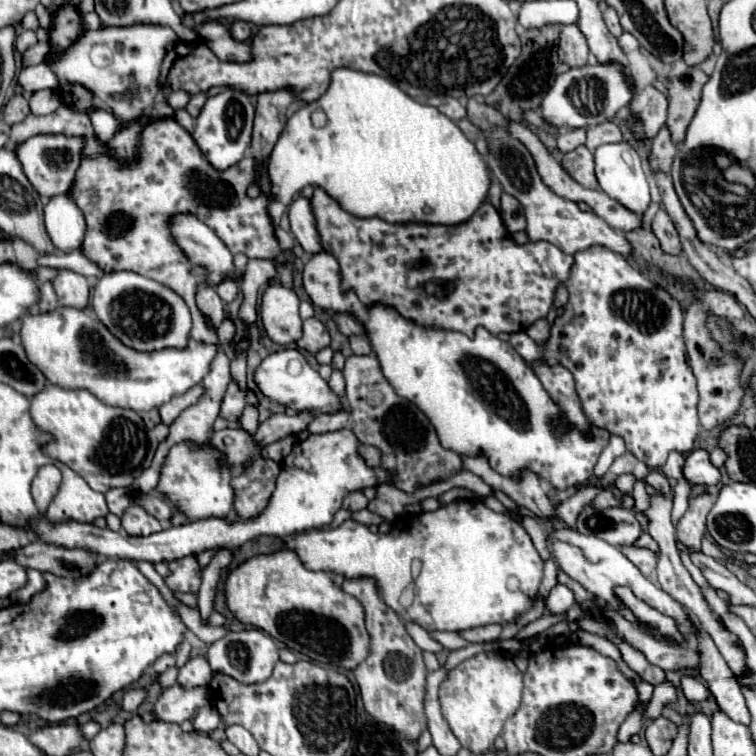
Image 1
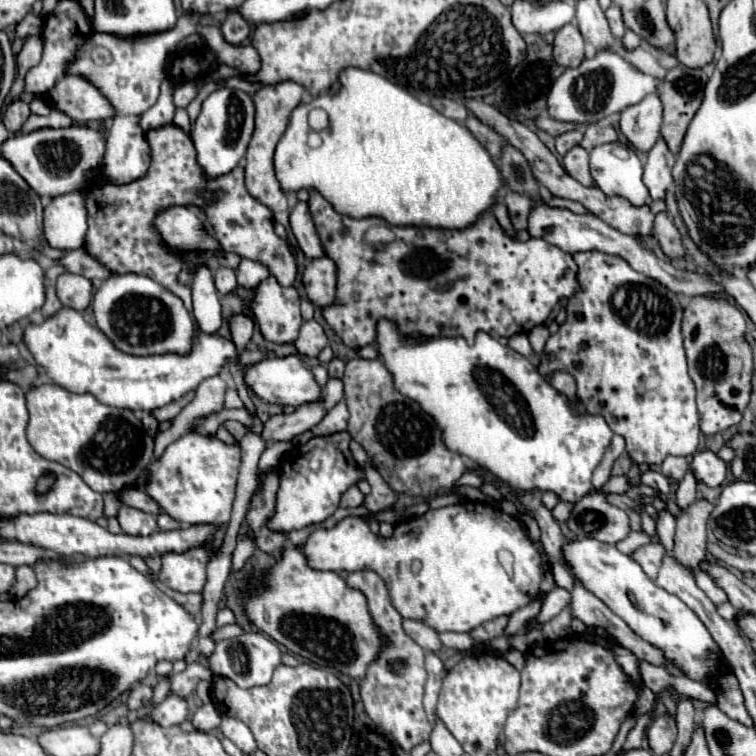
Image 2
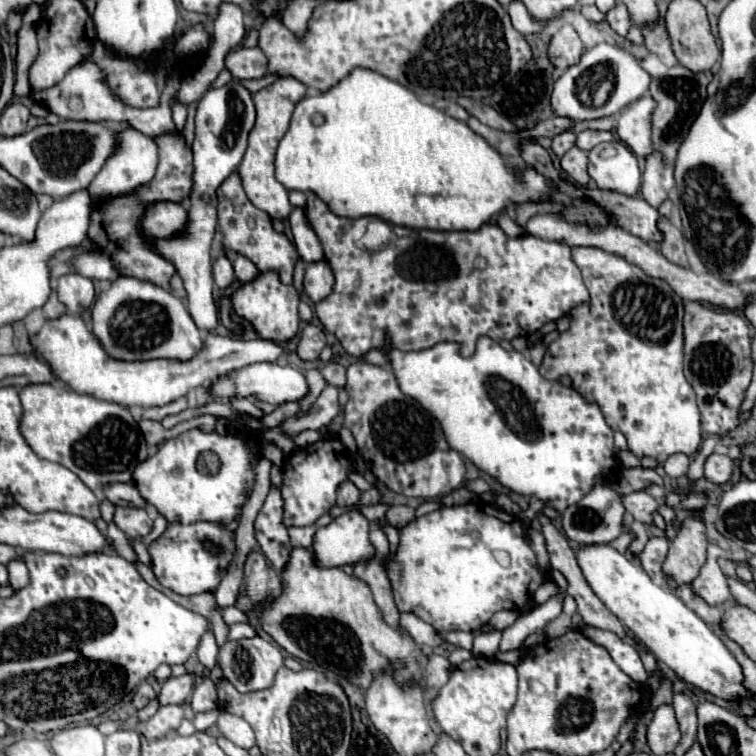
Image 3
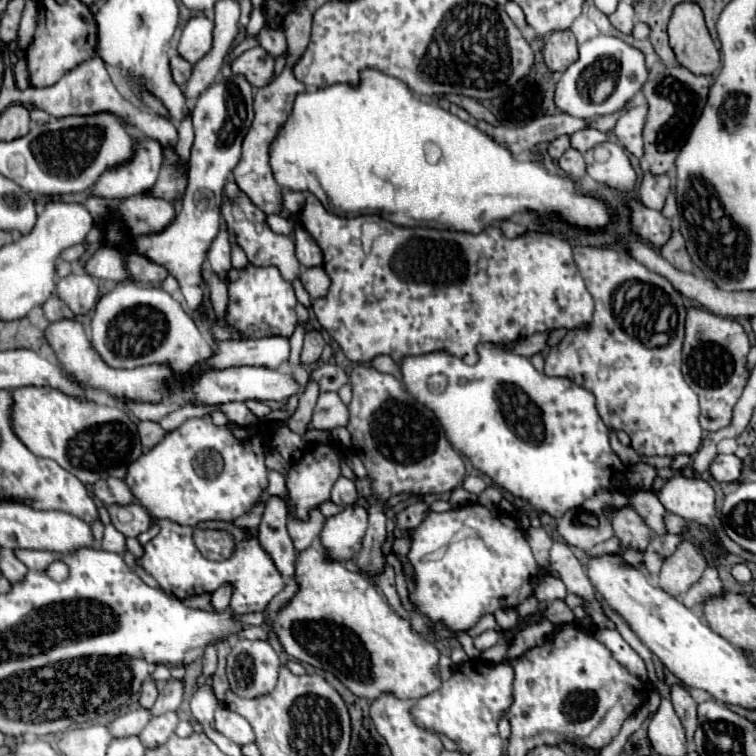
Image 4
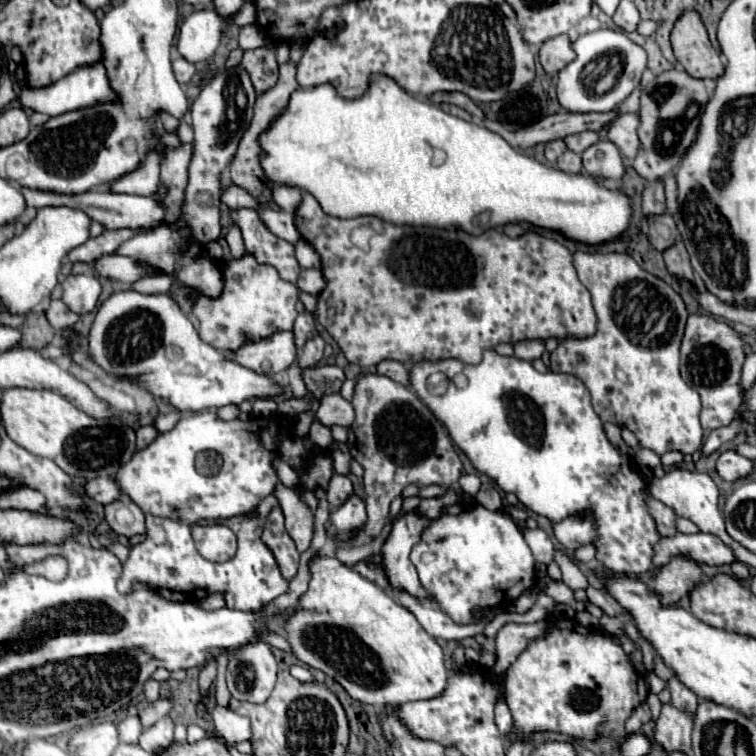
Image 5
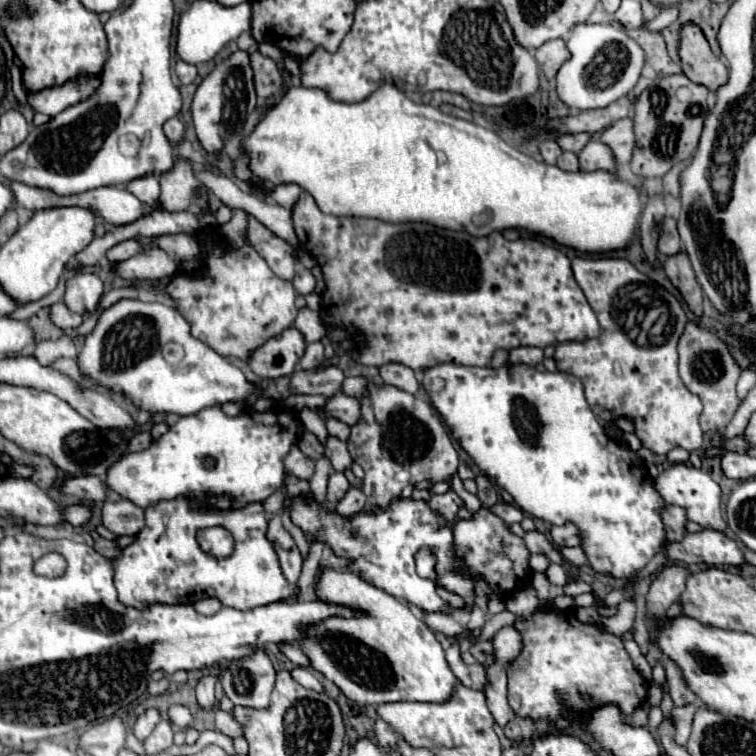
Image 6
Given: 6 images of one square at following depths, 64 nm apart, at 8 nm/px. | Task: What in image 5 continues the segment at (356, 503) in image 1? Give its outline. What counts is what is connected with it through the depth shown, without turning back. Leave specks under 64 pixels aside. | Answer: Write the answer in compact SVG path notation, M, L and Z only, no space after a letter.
M334 474L332 480L330 480L330 484L328 484L326 494L328 494L330 508L336 510L338 506L342 506L342 504L354 494L350 478L348 478L348 476L342 476L342 474Z

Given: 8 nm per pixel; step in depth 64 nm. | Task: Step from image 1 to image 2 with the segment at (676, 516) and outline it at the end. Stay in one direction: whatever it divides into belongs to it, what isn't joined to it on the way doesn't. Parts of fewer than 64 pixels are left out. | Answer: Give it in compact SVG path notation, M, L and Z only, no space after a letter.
M688 472L676 488L676 504L680 512L684 512L694 500L696 500L696 480L694 480L694 474Z

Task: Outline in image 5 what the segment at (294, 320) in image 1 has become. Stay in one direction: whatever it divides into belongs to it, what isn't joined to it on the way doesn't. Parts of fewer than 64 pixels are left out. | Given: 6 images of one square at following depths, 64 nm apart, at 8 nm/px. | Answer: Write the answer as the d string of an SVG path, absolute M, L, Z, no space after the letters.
M244 254L240 260L228 260L222 266L224 292L220 298L194 298L194 316L198 318L198 332L202 340L220 350L236 350L242 344L258 342L274 332L292 330L298 300L298 288L278 276L272 266L258 264L254 256Z

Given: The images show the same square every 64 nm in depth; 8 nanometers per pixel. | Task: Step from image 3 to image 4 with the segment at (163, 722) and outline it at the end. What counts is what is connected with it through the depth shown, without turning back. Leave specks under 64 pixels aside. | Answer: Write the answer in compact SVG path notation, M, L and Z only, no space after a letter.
M164 712L160 716L154 716L146 728L140 732L140 740L144 746L158 746L168 740L168 736L176 730L178 724L178 712Z

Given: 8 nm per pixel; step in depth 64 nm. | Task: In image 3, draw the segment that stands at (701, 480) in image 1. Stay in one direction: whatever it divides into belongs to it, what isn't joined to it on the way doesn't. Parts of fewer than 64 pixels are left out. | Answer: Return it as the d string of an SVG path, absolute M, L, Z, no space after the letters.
M710 454L704 462L704 478L714 484L724 484L730 480L734 470L734 462L728 456Z

